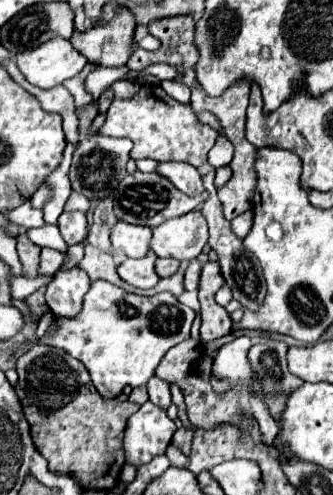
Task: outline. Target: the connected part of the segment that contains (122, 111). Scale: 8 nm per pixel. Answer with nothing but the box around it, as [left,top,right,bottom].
[100,90,218,168]

